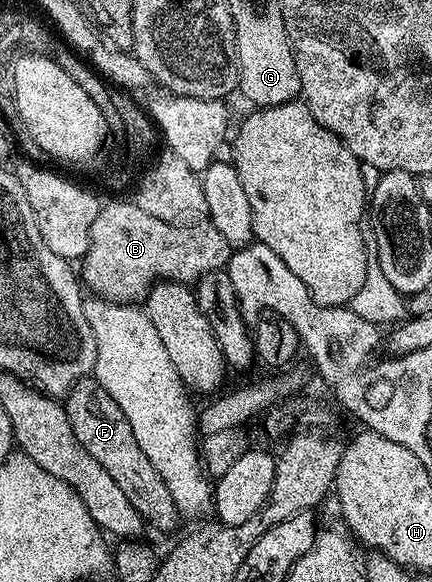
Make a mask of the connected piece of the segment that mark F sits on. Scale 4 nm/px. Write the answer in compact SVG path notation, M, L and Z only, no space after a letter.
M93 381L79 382L64 396L63 406L79 445L83 445L83 449L87 449L87 453L91 453L91 457L95 457L95 461L103 465L105 472L111 476L111 481L115 481L115 485L123 489L127 501L131 501L146 524L157 531L175 530L179 512L171 491L167 489L163 477L159 477L155 465L147 461L147 453L139 449L135 433L131 433L131 421L123 417L123 409L115 405L107 389L98 387Z

